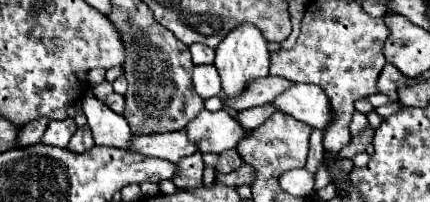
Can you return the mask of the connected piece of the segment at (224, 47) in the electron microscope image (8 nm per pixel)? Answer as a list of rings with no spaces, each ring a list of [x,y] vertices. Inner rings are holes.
[[[242,23],[234,31],[226,35],[226,39],[216,47],[216,61],[214,61],[220,77],[222,77],[222,91],[226,97],[238,97],[250,81],[266,77],[268,75],[268,65],[270,65],[270,51],[266,47],[266,41],[262,33],[250,25]]]

